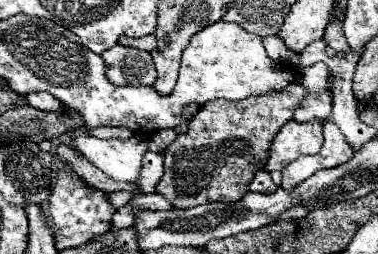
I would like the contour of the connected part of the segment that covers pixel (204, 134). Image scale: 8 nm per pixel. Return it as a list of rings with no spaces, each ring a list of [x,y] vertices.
[[[290,83],[282,91],[264,93],[264,95],[252,95],[242,101],[222,101],[214,99],[210,103],[204,103],[198,113],[190,119],[188,131],[180,133],[172,145],[166,147],[164,155],[164,175],[160,183],[156,185],[156,193],[164,195],[170,203],[174,203],[176,209],[190,209],[202,203],[234,203],[240,201],[248,193],[250,179],[254,179],[256,171],[262,169],[264,161],[268,159],[270,145],[280,131],[280,127],[292,119],[296,105],[304,99],[306,89],[298,83]]]

